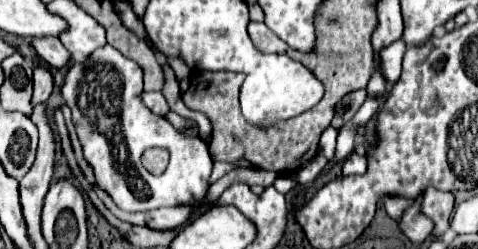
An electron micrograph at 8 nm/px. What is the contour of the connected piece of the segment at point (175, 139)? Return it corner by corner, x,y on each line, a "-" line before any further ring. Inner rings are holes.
110,45
98,47
84,63
72,63
68,67
62,95
66,105
72,109
72,121
82,145
84,159
94,169
94,179
100,189
104,189
112,201
124,211
152,211
158,207
176,207
176,205
190,205
192,213
198,215
202,207
204,215
204,199
208,199
210,187
210,173
212,173
212,155
208,151
208,143
200,137
184,137
180,135
164,117
154,115
142,103
142,69
132,59
124,57
-
150,147
160,147
170,153
170,163
166,171
156,177
148,173
140,161
142,153

